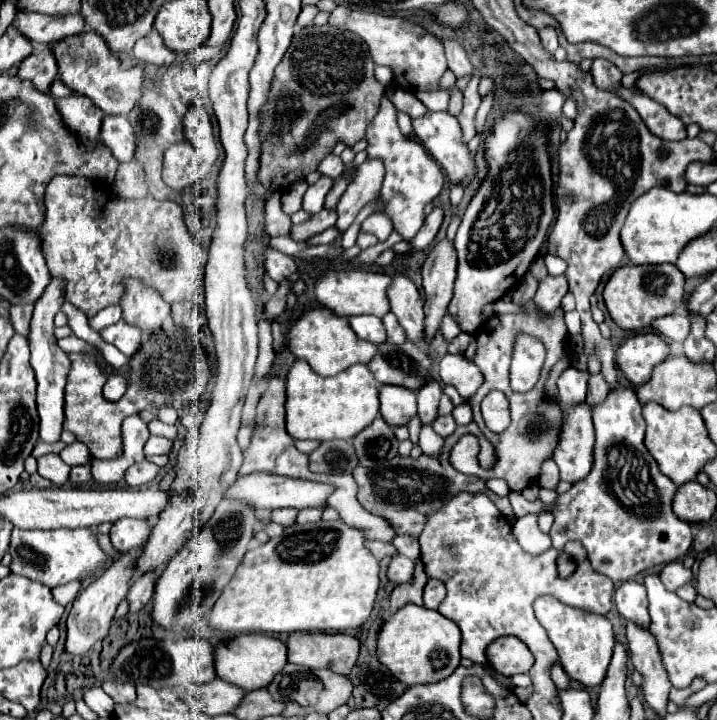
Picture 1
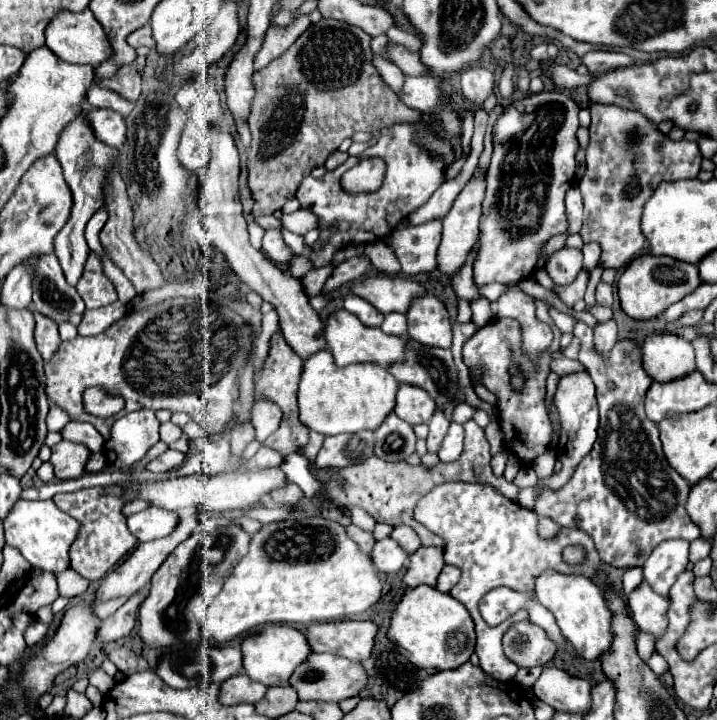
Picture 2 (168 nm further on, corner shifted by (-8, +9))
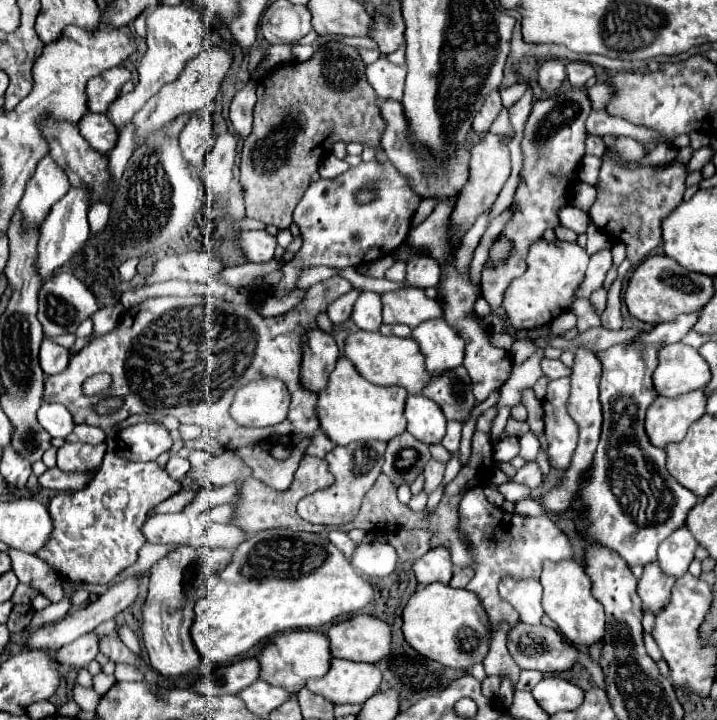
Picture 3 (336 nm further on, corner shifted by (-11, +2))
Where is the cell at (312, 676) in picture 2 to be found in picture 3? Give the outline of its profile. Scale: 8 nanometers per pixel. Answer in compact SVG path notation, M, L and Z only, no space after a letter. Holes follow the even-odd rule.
M331 660L329 672L321 680L307 680L307 688L333 704L363 704L379 692L381 672L375 664Z

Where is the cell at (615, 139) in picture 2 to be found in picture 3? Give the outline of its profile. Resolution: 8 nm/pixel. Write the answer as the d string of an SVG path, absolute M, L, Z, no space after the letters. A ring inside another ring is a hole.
M625 136L615 138L613 146L617 156L603 154L597 188L597 200L589 210L593 224L603 230L611 240L619 240L627 246L627 260L639 264L653 248L661 244L661 220L683 202L687 166L681 162L649 166L641 164L629 168L625 162L641 162L647 156L647 150L641 142Z

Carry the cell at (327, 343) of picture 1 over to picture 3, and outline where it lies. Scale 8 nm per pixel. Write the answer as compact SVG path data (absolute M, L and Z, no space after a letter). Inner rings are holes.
M353 332L345 338L345 358L353 362L357 372L373 382L383 386L403 386L411 394L419 394L427 382L429 372L425 370L423 354L419 352L419 346L413 338L395 338L395 336L383 336L379 332Z

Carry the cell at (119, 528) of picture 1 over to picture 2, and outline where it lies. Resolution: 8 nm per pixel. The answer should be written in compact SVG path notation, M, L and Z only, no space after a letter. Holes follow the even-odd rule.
M150 507L146 511L130 515L128 529L138 537L140 543L144 543L144 541L152 541L152 539L170 535L176 529L178 521L180 521L180 517L176 511Z

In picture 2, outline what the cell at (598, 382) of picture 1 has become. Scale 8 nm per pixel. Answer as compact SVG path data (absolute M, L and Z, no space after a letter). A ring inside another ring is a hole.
M610 319L606 323L596 323L596 327L594 327L596 349L600 349L602 353L608 353L608 349L616 343L616 339L618 339L618 327L616 327L614 319Z

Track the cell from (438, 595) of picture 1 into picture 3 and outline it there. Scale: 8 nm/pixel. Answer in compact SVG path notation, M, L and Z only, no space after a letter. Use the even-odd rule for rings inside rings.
M461 568L461 570L455 570L449 586L451 588L465 588L467 582L473 578L473 570L471 568Z

